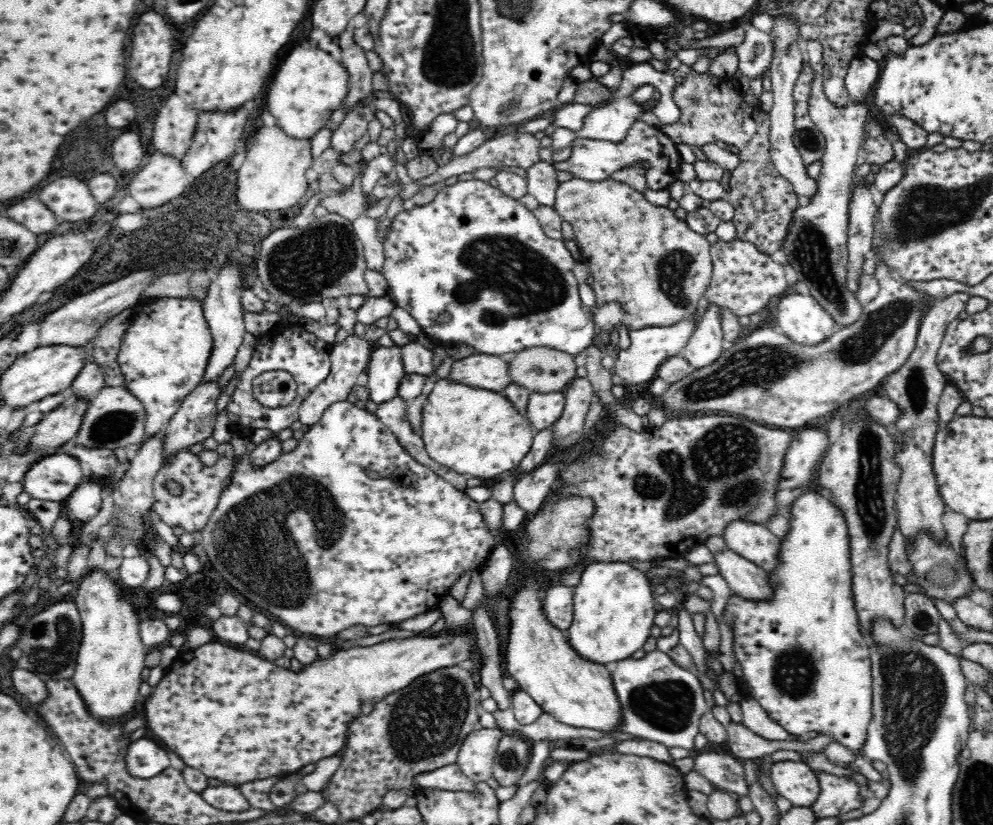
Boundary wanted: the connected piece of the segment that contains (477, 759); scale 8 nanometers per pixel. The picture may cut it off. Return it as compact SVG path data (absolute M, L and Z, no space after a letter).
M477 728L462 743L457 763L462 772L474 782L486 782L493 777L494 759L502 740L502 730L498 728Z

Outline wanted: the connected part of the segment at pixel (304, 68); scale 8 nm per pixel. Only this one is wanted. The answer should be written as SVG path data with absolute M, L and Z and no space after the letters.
M302 44L298 50L292 50L292 54L282 64L280 72L274 76L270 90L268 90L268 112L277 119L277 125L293 138L312 138L318 130L328 125L334 110L337 110L346 101L350 73L344 68L342 61L336 61L332 55L318 47Z

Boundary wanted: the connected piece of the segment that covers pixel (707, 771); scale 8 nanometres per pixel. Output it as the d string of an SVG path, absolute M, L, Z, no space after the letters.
M707 751L695 759L695 769L700 771L720 791L736 796L750 796L750 784L746 779L744 762L729 752Z

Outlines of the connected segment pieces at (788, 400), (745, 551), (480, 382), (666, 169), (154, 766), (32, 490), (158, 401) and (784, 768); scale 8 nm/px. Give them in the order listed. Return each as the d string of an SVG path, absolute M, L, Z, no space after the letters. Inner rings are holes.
M872 247L870 251L871 256L875 257L877 260L874 276L880 284L880 294L878 294L872 302L865 304L864 310L862 310L862 316L860 316L860 320L858 320L856 324L834 331L830 337L825 338L816 344L804 344L794 341L790 336L784 334L782 330L779 330L777 324L776 327L760 327L758 330L754 330L750 336L736 342L736 344L730 344L730 346L727 345L725 351L720 355L720 358L716 359L716 362L712 362L710 366L704 366L704 368L700 368L700 370L695 369L692 374L689 374L689 376L686 376L683 380L672 384L664 394L658 396L652 394L638 396L637 398L627 401L629 406L640 416L646 416L651 406L660 403L665 406L670 414L682 413L682 410L690 414L698 414L698 412L702 412L702 415L706 414L706 412L730 412L730 414L738 414L742 417L748 416L748 418L755 420L756 423L762 424L766 427L776 429L793 428L801 430L802 428L809 426L815 418L820 418L820 416L824 416L825 414L828 414L828 412L833 413L836 408L842 405L842 402L851 401L854 397L859 397L864 394L864 392L868 392L868 390L872 390L872 388L882 384L890 373L893 373L899 366L902 366L902 363L907 360L910 353L914 350L920 317L922 317L921 314L925 307L923 306L923 300L930 296L922 295L922 293L914 291L912 287L902 285L901 279L896 278L894 273L891 272L890 266L882 260L882 255L880 254L879 249Z
M732 522L724 530L727 547L767 573L774 572L780 566L782 539L762 524L751 522Z
M475 353L454 361L449 379L500 392L513 384L508 361L509 357L501 355Z
M644 121L635 122L626 139L620 144L610 141L576 139L570 144L571 155L565 162L555 162L557 171L571 172L578 179L600 182L610 179L618 172L640 167L648 188L662 190L670 187L679 178L682 164L677 145L666 137L658 128L649 126Z
M142 737L131 743L124 759L130 774L138 778L152 778L170 767L168 753L160 743Z
M56 451L36 460L25 472L24 491L33 499L64 502L87 479L79 458Z
M154 297L154 301L145 305L139 301L134 308L138 310L121 344L117 361L126 377L124 387L128 387L128 391L148 409L148 438L163 430L185 398L202 384L214 339L205 321L201 301L196 297L194 300Z
M775 762L771 782L778 794L790 800L792 806L812 806L820 794L820 779L816 771L803 762Z

